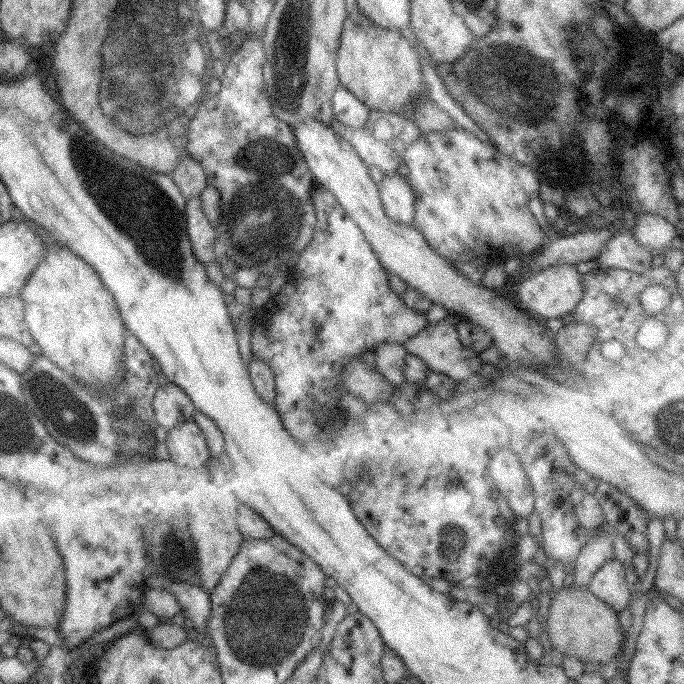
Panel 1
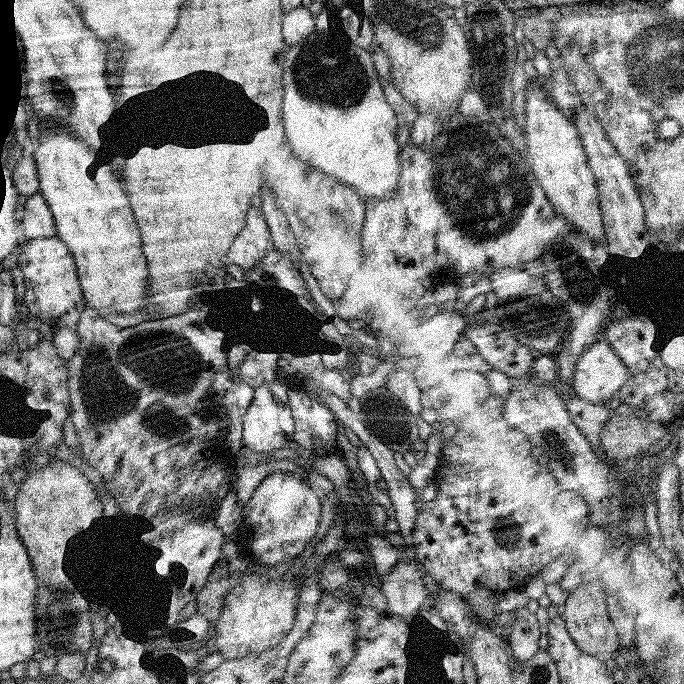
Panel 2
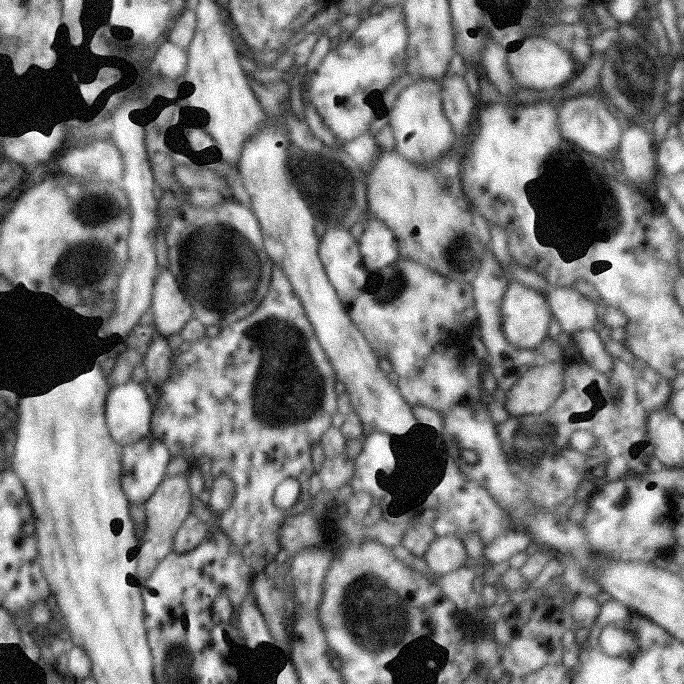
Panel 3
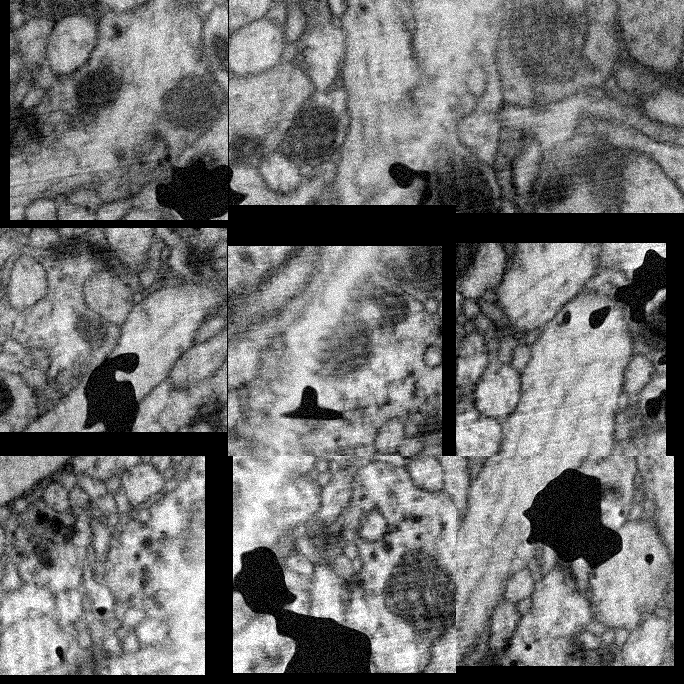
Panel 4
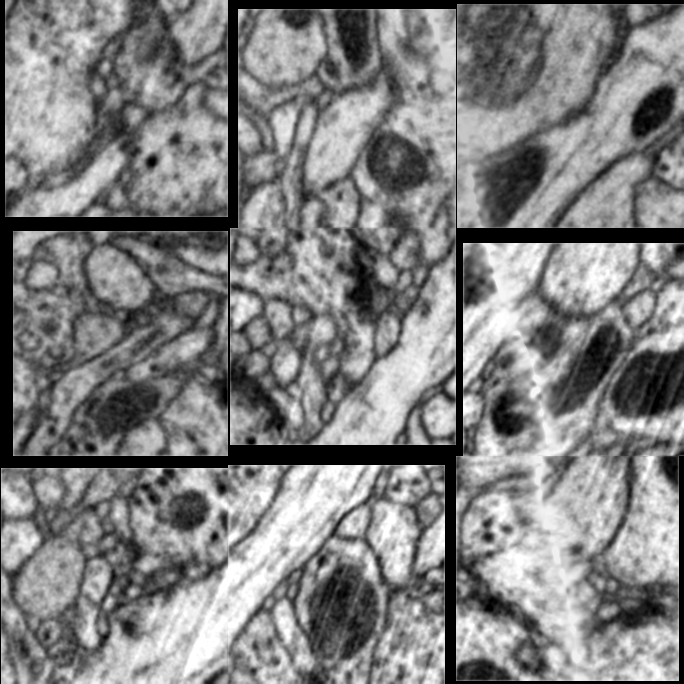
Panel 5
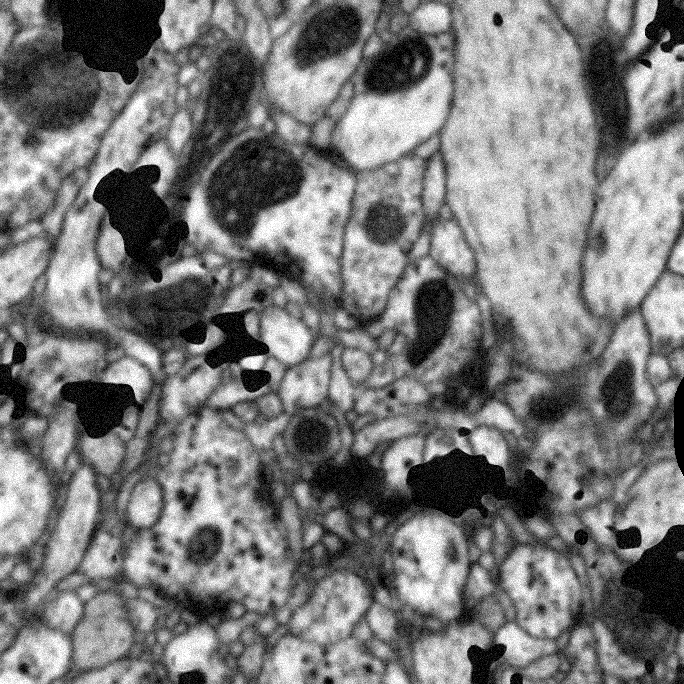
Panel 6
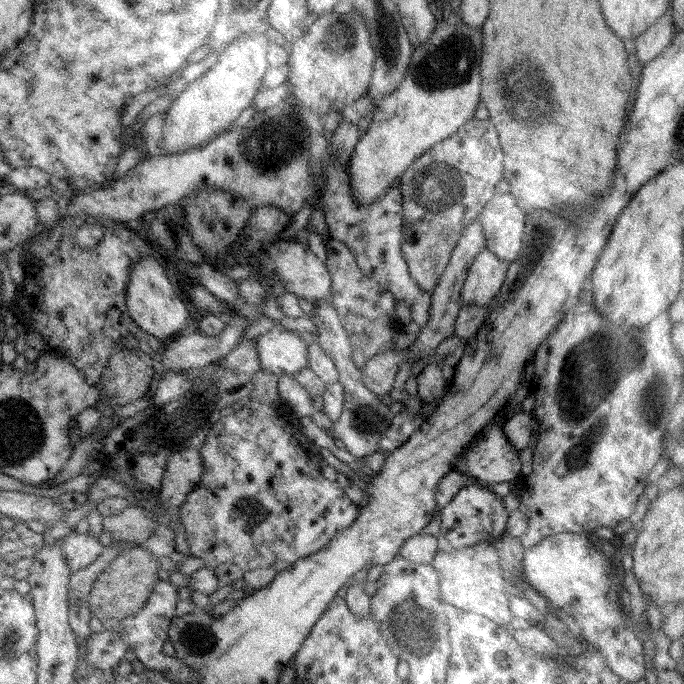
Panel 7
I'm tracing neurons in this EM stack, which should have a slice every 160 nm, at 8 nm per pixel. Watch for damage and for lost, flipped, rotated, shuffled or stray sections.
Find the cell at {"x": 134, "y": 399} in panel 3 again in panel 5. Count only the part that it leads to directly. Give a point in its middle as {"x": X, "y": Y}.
{"x": 468, "y": 409}

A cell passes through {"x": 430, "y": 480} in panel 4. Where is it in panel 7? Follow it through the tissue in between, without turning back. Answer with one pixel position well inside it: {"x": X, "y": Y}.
{"x": 421, "y": 549}

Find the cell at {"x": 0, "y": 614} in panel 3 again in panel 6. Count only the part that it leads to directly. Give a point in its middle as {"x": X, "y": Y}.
{"x": 666, "y": 514}

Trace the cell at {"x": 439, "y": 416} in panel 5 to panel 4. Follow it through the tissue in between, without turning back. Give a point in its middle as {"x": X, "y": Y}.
{"x": 477, "y": 439}

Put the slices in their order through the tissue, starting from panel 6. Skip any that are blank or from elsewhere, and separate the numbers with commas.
6, 2, 7, 5, 1, 4, 3

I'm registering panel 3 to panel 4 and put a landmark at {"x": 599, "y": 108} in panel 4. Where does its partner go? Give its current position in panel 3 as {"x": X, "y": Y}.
{"x": 74, "y": 154}

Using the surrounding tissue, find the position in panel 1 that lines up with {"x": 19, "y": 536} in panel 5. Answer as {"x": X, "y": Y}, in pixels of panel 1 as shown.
{"x": 603, "y": 570}

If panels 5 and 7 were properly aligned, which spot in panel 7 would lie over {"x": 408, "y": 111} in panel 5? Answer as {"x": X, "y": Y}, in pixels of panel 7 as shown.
{"x": 448, "y": 129}

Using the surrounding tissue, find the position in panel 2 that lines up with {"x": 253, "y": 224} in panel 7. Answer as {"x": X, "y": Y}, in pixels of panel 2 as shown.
{"x": 505, "y": 277}

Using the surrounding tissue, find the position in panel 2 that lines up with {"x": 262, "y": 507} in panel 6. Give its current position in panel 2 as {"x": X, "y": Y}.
{"x": 444, "y": 489}

